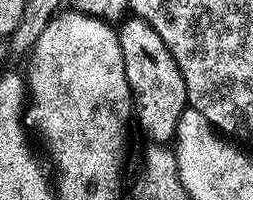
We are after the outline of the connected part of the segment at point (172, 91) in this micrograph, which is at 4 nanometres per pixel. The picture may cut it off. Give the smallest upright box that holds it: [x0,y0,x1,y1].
[117,16,188,144]

